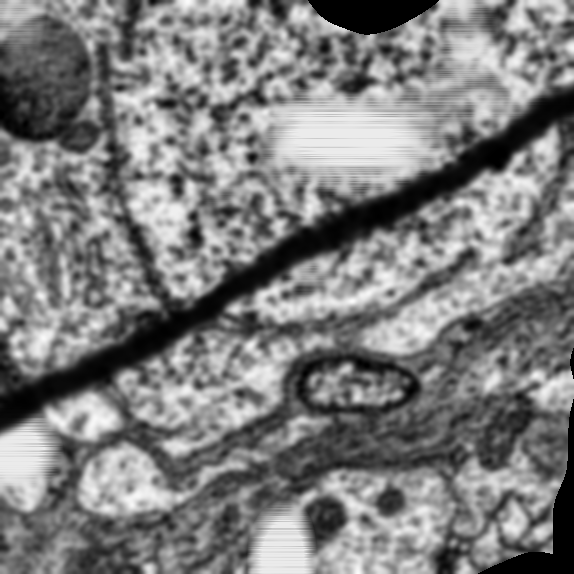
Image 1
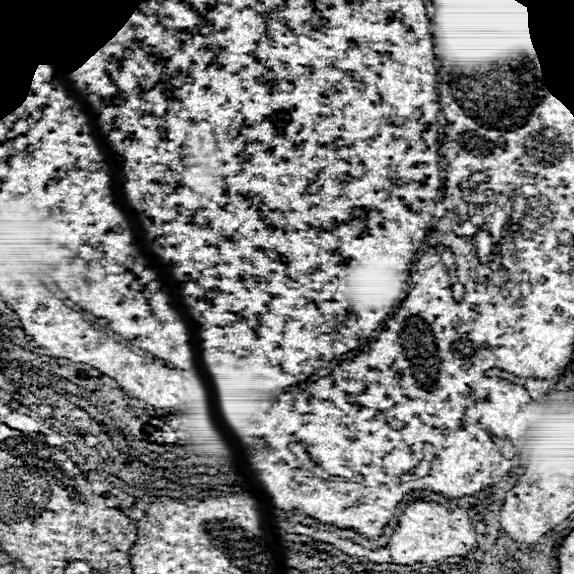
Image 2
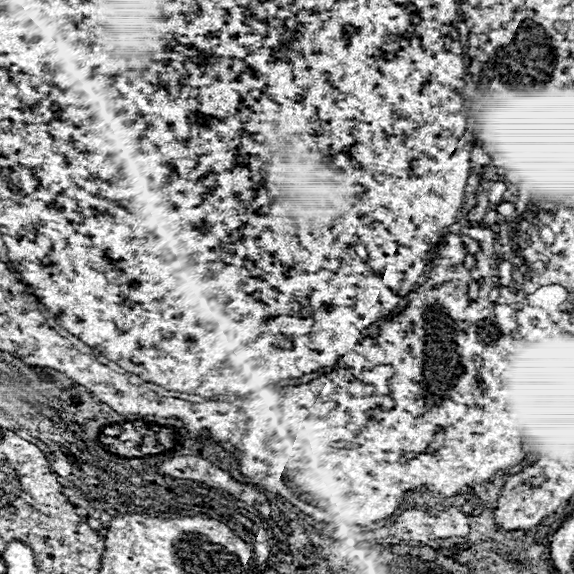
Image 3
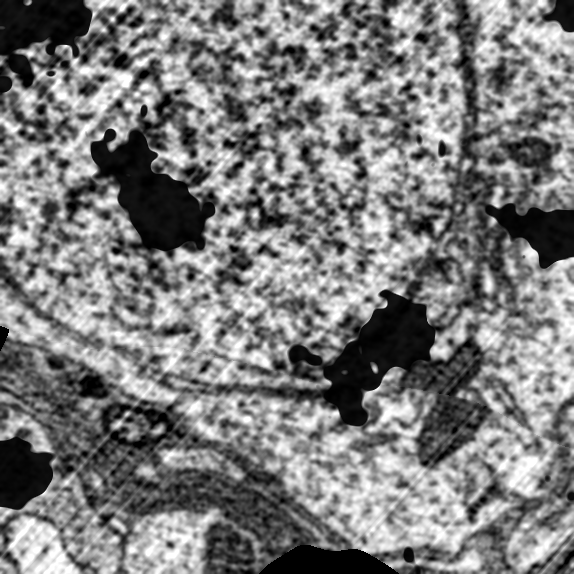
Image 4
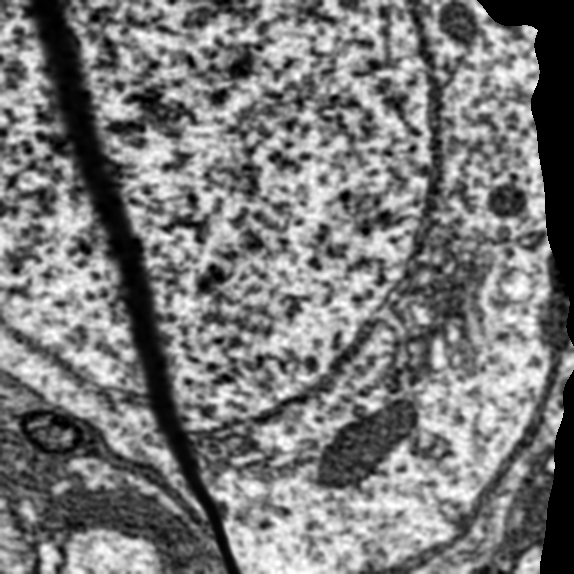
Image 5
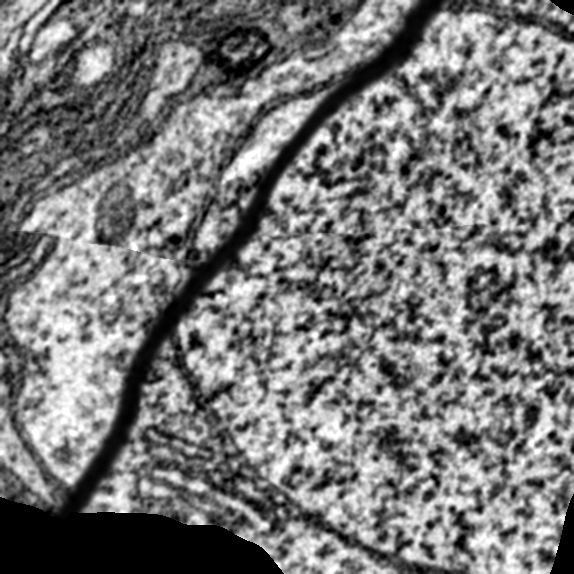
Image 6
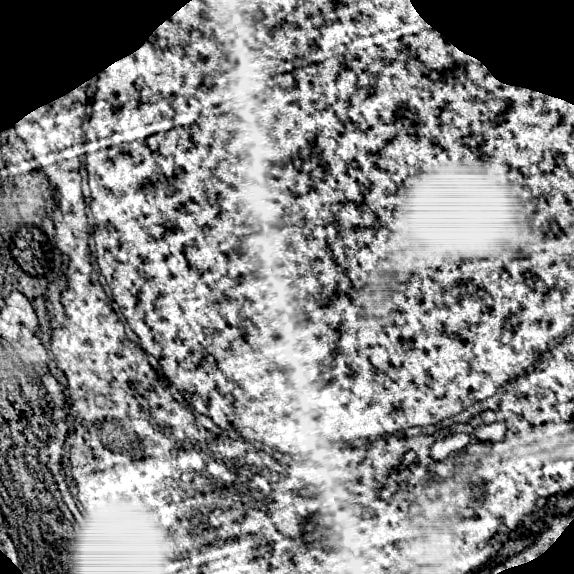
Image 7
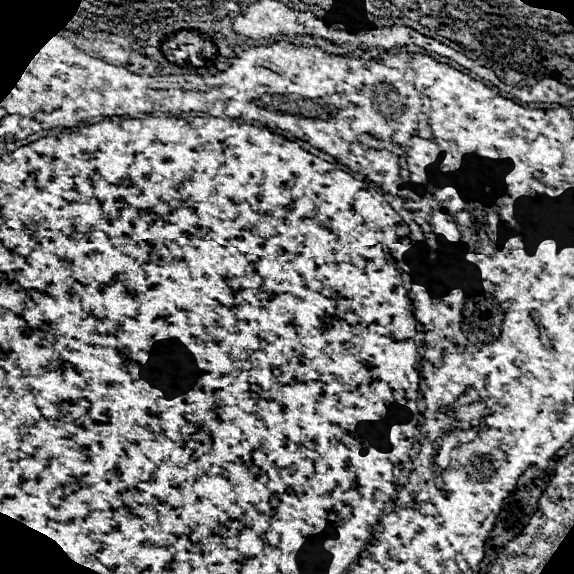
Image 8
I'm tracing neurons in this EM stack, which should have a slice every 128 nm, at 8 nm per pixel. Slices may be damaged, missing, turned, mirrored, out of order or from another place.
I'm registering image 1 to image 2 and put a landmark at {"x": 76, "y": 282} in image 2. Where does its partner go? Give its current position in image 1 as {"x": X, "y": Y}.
{"x": 511, "y": 248}

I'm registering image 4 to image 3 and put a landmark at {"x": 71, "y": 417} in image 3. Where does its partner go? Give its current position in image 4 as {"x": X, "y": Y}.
{"x": 91, "y": 401}

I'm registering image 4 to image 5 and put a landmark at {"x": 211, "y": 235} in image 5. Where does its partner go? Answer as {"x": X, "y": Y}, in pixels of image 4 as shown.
{"x": 270, "y": 193}

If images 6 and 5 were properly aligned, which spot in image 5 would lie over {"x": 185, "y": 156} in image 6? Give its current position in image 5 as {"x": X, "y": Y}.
{"x": 157, "y": 450}

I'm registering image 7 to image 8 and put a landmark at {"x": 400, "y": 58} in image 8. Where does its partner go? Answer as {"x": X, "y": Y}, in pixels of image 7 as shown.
{"x": 55, "y": 446}

